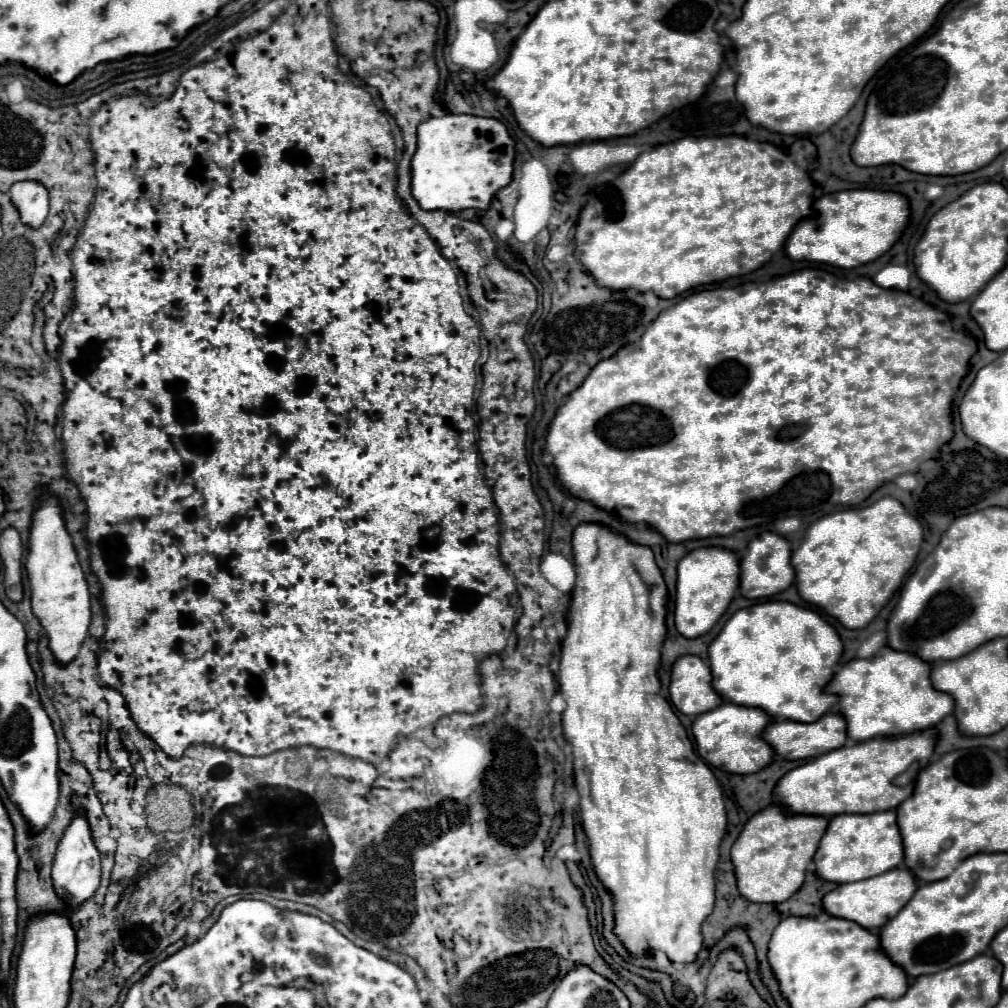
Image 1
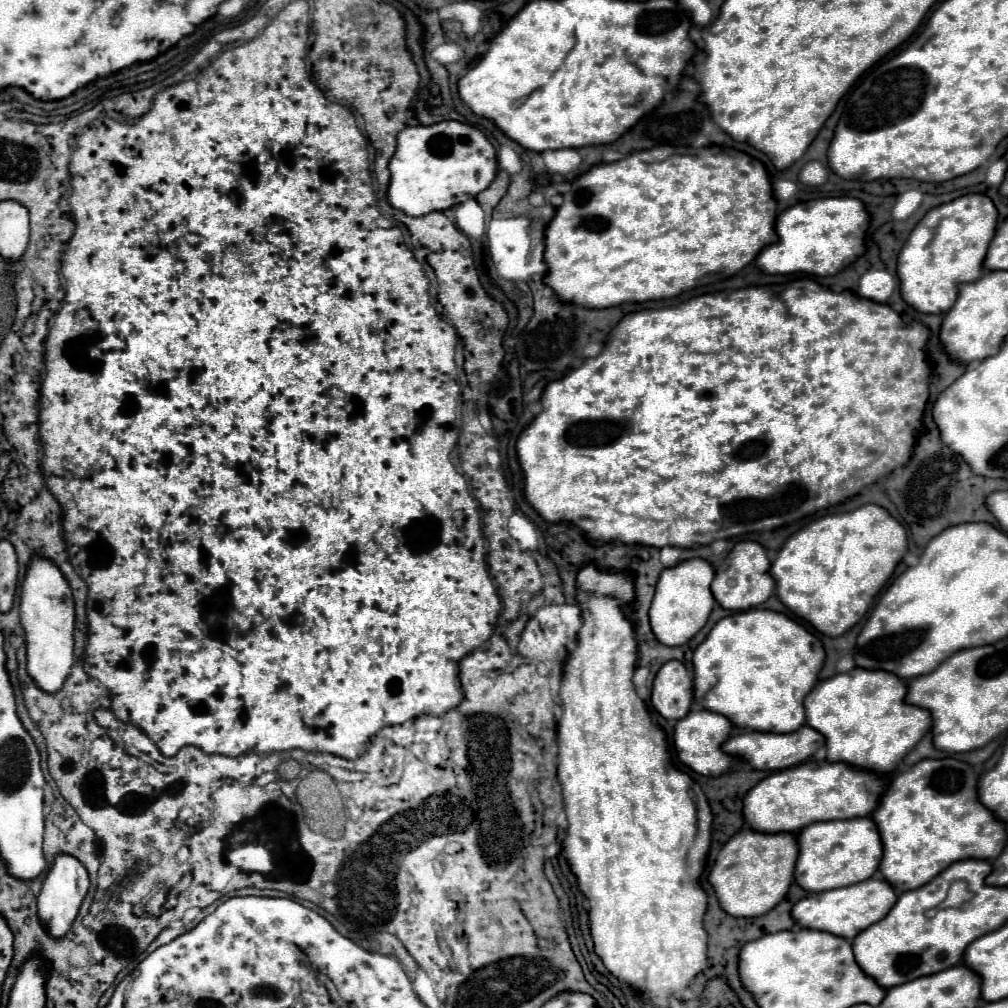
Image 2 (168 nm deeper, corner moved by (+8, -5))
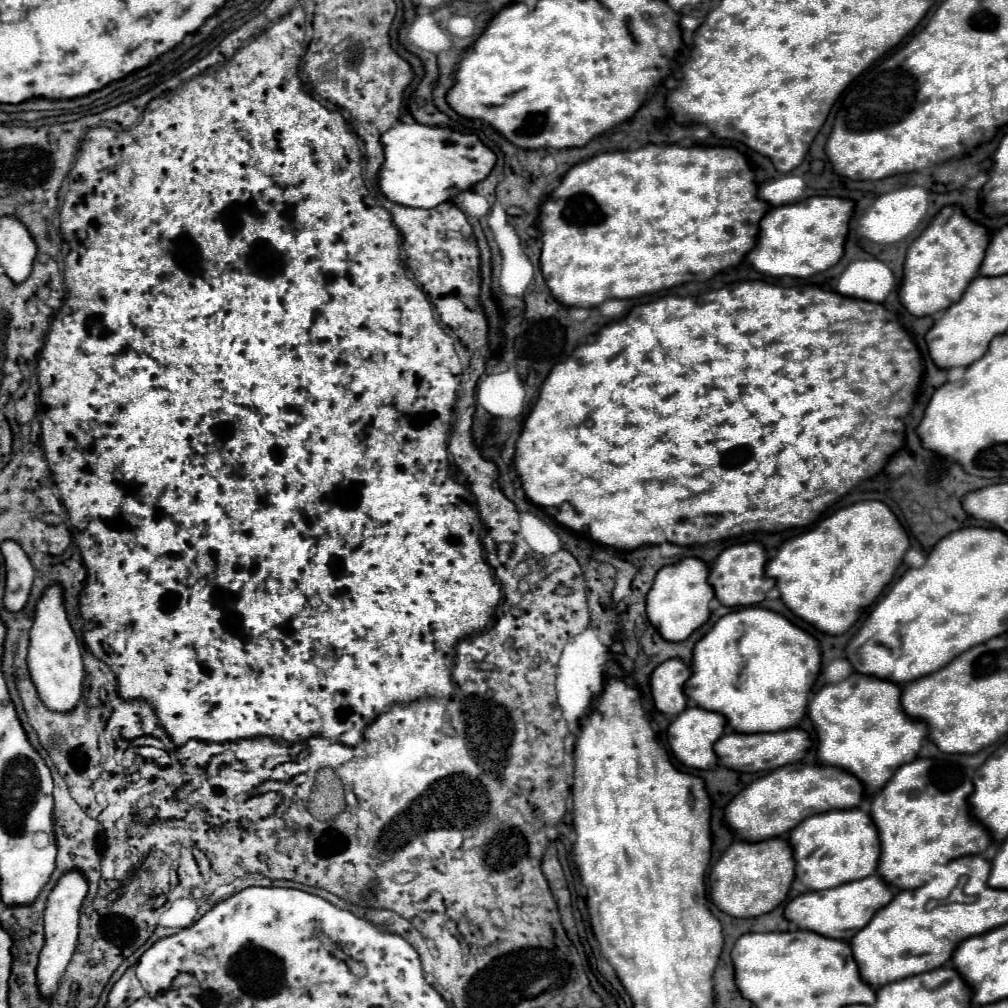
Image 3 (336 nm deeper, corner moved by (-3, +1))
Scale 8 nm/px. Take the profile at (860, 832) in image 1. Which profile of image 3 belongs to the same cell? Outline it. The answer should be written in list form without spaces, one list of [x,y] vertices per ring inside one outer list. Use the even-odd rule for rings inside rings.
[[[835,810],[819,816],[809,816],[789,834],[789,842],[795,854],[795,874],[809,890],[827,890],[841,886],[845,882],[861,880],[877,872],[877,862],[881,854],[879,832],[871,816],[861,810]]]

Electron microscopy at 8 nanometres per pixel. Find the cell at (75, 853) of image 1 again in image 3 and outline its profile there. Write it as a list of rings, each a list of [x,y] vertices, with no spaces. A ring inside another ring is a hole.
[[[67,870],[57,886],[51,890],[45,906],[45,946],[39,954],[39,966],[37,966],[37,982],[39,982],[39,992],[49,998],[59,984],[59,978],[63,976],[67,962],[71,960],[75,948],[77,948],[77,934],[79,934],[79,908],[87,896],[87,880],[81,870]]]

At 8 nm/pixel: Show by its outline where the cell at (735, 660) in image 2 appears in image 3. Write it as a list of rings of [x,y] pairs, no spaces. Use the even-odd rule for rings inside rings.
[[[751,606],[751,608],[741,608],[741,610],[735,610],[735,612],[729,612],[725,614],[693,648],[693,674],[691,678],[687,680],[685,684],[685,694],[697,702],[699,708],[705,708],[705,710],[713,710],[713,712],[719,712],[727,718],[727,724],[735,730],[735,732],[779,732],[779,730],[787,730],[787,728],[795,728],[807,714],[807,702],[809,702],[809,692],[819,676],[819,670],[821,670],[821,648],[819,648],[819,642],[809,634],[805,632],[803,628],[795,626],[793,622],[789,622],[785,616],[773,612],[773,610],[767,610],[767,608],[757,608],[757,606]]]

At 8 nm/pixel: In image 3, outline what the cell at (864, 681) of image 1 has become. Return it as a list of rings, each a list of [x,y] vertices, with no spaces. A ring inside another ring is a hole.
[[[853,672],[837,684],[825,684],[809,702],[809,718],[817,730],[817,756],[821,764],[839,766],[855,774],[865,784],[867,796],[875,796],[883,784],[903,764],[917,758],[917,752],[927,738],[927,724],[909,718],[901,706],[901,688],[877,676]]]

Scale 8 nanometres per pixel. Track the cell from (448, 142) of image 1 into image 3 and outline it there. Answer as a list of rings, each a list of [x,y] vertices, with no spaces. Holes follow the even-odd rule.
[[[401,122],[387,130],[381,142],[385,148],[385,162],[379,170],[381,192],[391,202],[411,208],[435,208],[453,196],[471,190],[477,182],[485,180],[497,164],[495,152],[487,148],[477,134],[465,134],[447,126],[439,128],[423,126],[419,122]]]

